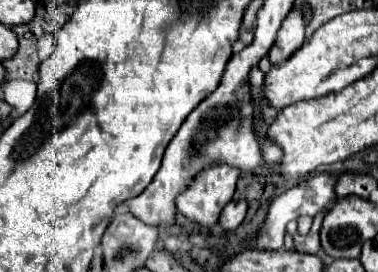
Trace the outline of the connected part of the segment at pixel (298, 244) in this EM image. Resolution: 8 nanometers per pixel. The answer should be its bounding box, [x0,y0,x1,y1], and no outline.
[295,216,323,254]

